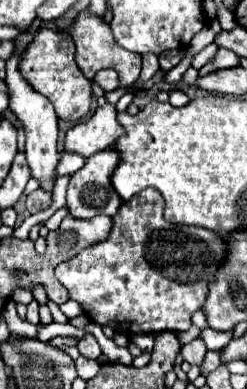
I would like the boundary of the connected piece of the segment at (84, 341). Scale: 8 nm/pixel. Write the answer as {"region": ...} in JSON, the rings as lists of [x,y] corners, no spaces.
{"region":[[[86,334],[84,338],[80,338],[78,350],[80,350],[80,354],[84,358],[98,358],[102,354],[102,350],[100,350],[100,346],[98,346],[98,342],[96,342],[96,338],[92,334]]]}

